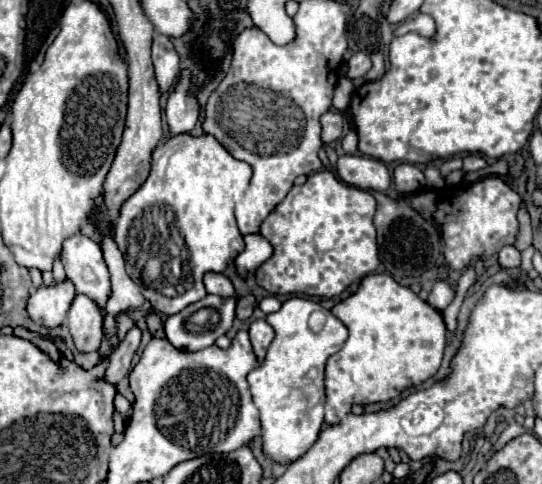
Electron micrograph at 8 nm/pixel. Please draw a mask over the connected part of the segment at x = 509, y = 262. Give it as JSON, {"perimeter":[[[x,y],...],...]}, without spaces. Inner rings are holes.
{"perimeter":[[[504,246],[498,252],[498,256],[500,256],[500,266],[502,268],[516,268],[516,266],[520,266],[520,260],[522,260],[516,246]]]}

